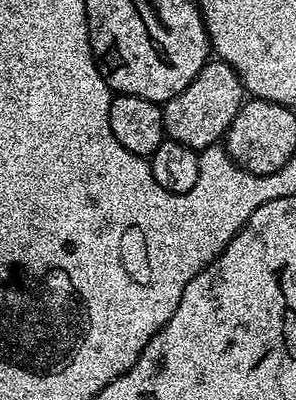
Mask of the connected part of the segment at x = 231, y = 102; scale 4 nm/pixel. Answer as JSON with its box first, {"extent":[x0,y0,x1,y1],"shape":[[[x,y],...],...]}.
{"extent":[162,59,245,151],"shape":[[[211,59],[179,95],[162,104],[165,134],[170,140],[183,143],[189,149],[204,151],[207,147],[212,148],[224,138],[230,123],[244,105],[245,96],[238,73],[225,61]]]}

